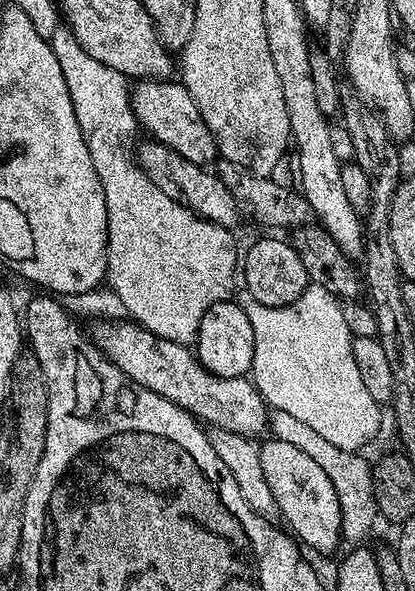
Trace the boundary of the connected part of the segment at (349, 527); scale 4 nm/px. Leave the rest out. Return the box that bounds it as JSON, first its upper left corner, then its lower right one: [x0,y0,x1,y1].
[268,410,378,548]

